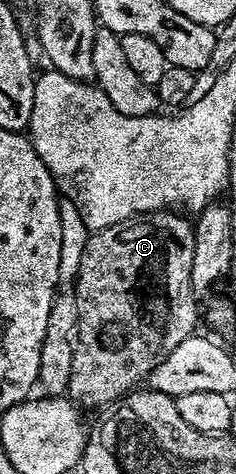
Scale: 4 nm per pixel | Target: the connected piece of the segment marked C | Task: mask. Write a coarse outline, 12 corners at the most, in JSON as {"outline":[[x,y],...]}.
{"outline":[[194,223],[90,233],[78,407],[124,399],[199,326]]}

